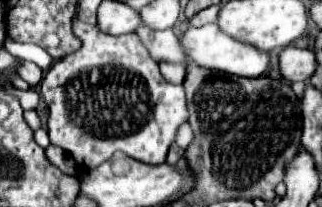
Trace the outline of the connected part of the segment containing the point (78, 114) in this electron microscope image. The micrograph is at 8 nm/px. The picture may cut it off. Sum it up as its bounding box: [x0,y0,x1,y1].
[40,18,188,168]

